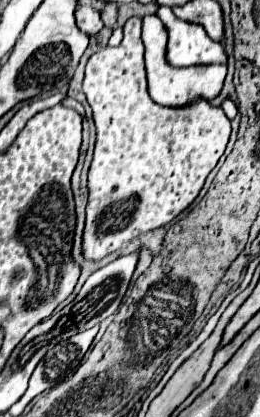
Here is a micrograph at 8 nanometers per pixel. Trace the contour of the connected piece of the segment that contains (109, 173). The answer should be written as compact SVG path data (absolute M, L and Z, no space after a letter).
M131 17L125 23L122 43L118 47L100 49L86 65L84 95L92 107L92 117L96 123L96 149L92 171L88 173L90 199L84 229L86 259L102 259L114 251L120 251L122 243L162 227L182 213L198 197L206 175L216 167L230 137L230 119L220 107L212 107L208 101L198 101L194 109L166 109L150 99L144 69L141 23L134 20L142 19Z

